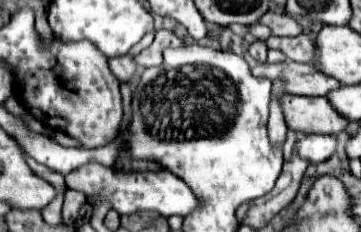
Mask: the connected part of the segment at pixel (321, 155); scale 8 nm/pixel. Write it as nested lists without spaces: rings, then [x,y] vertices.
[[[307,134],[297,138],[295,152],[309,162],[325,162],[335,152],[335,138],[325,134]]]

